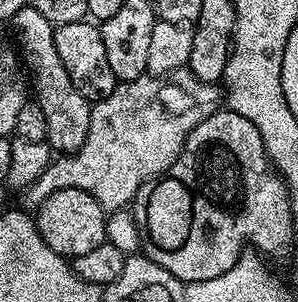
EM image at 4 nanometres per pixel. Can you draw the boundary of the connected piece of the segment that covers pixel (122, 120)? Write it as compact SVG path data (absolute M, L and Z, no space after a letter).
M147 75L135 81L124 81L115 84L112 95L93 102L90 107L91 123L83 145L69 155L62 155L66 157L60 158L59 161L58 158L51 160L43 173L25 188L27 203L31 207L37 207L42 205L44 199L48 199L48 195L56 191L79 189L88 191L88 195L92 195L92 199L96 199L96 203L100 203L100 207L107 211L122 209L125 205L127 208L134 198L139 196L143 186L169 171L174 160L180 155L190 132L205 117L217 113L220 108L220 89L217 84L206 85L195 77L182 76L177 79L163 79Z

